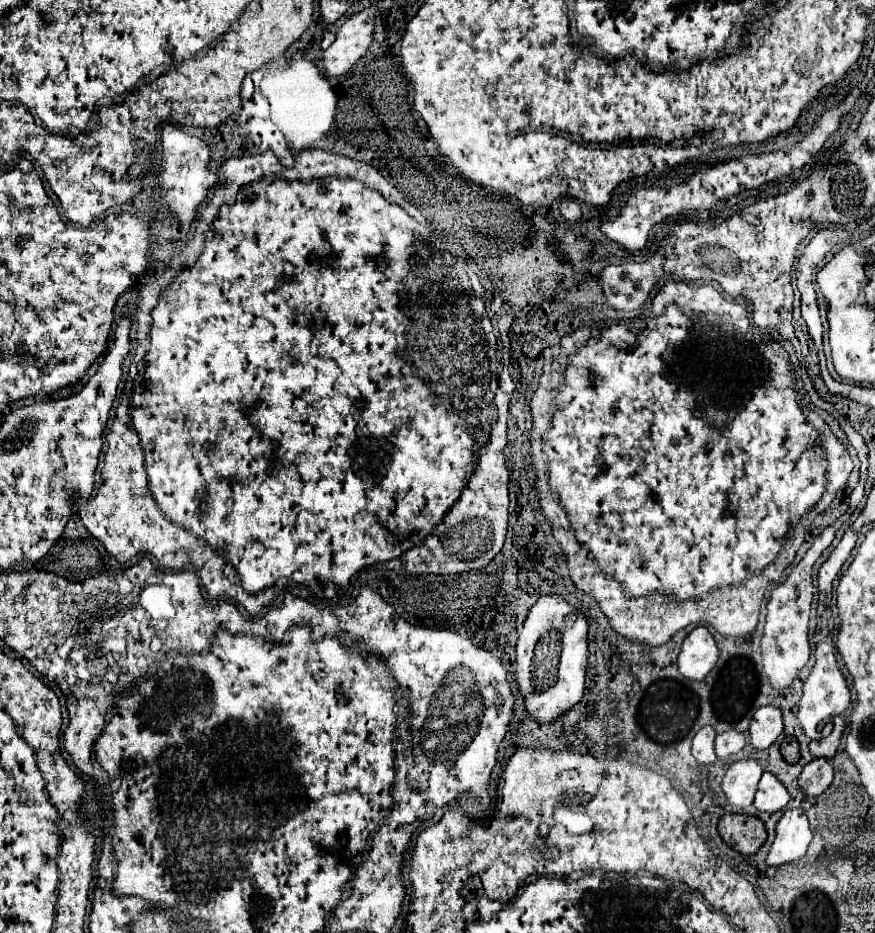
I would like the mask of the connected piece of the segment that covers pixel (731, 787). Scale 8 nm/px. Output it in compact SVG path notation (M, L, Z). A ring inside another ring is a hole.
M754 759L734 761L722 779L722 791L726 801L736 809L750 807L760 777L762 777L762 767L758 761Z

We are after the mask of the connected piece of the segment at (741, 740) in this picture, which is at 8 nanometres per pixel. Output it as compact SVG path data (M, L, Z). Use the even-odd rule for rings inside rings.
M734 729L726 731L726 733L720 733L716 737L716 743L714 743L716 757L718 759L728 759L730 755L738 753L744 745L746 745L746 737L742 733L736 733Z

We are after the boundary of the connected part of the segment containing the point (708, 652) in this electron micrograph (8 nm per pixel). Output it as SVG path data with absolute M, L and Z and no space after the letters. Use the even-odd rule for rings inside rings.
M706 627L692 629L678 655L678 671L690 681L702 681L718 661L718 647Z

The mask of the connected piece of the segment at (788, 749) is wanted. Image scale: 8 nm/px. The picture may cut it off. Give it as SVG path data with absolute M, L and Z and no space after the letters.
M784 737L782 745L780 745L780 753L782 753L782 757L784 757L786 763L796 763L800 759L798 741L794 737Z

